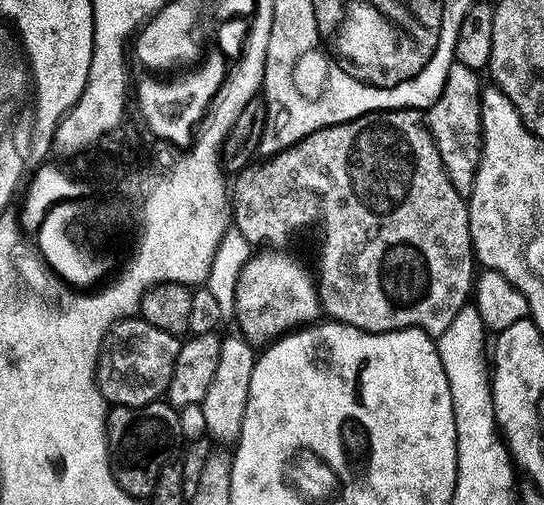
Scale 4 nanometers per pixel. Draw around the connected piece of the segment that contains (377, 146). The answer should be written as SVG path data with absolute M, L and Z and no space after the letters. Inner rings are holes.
M391 108L388 112L368 112L353 120L335 124L329 128L318 130L296 144L284 148L275 156L270 156L257 162L249 163L241 172L235 173L236 185L230 188L230 216L234 227L240 231L241 241L252 246L280 246L283 240L288 240L299 228L307 226L311 220L320 216L320 207L331 200L340 203L340 232L344 236L332 236L328 244L320 248L320 276L318 272L318 291L320 307L325 313L329 312L333 321L349 324L352 328L361 328L363 332L390 332L405 328L419 328L429 334L439 334L446 330L451 320L459 314L460 308L467 305L470 293L474 288L474 245L470 218L468 217L468 200L454 190L446 170L442 166L442 158L438 154L438 146L432 137L432 129L428 127L425 117L414 108Z

